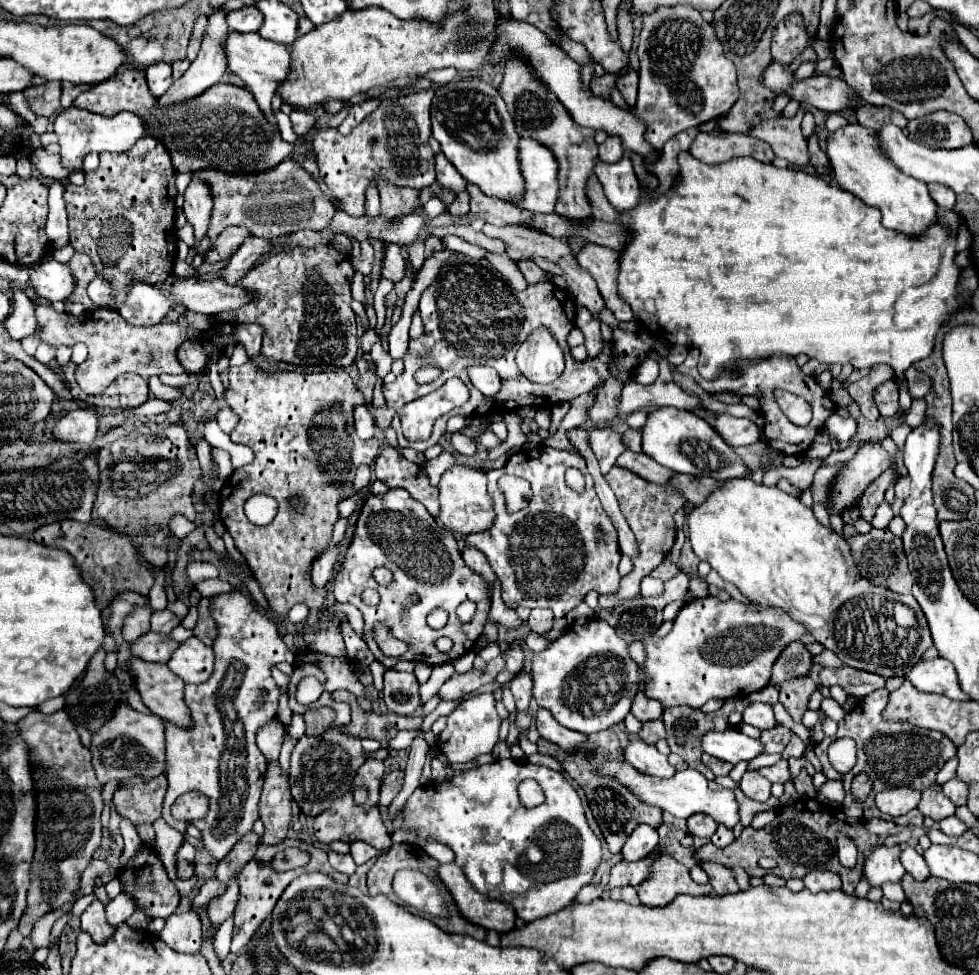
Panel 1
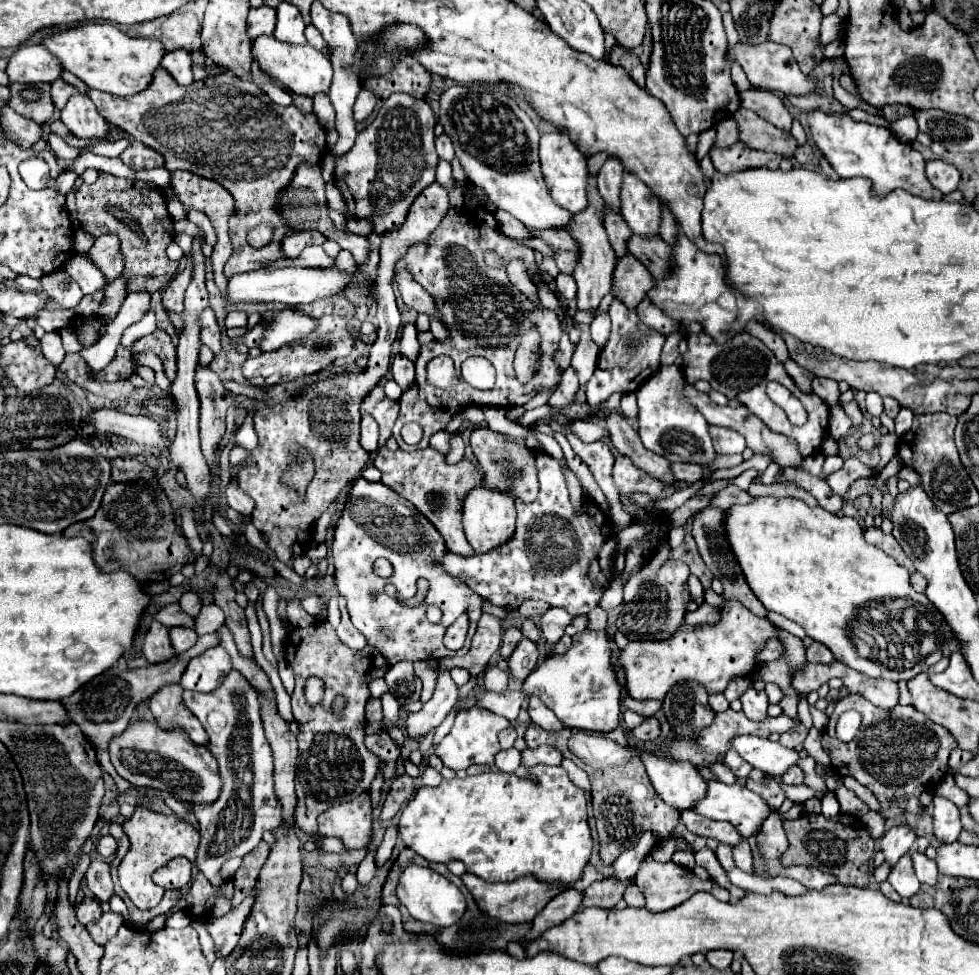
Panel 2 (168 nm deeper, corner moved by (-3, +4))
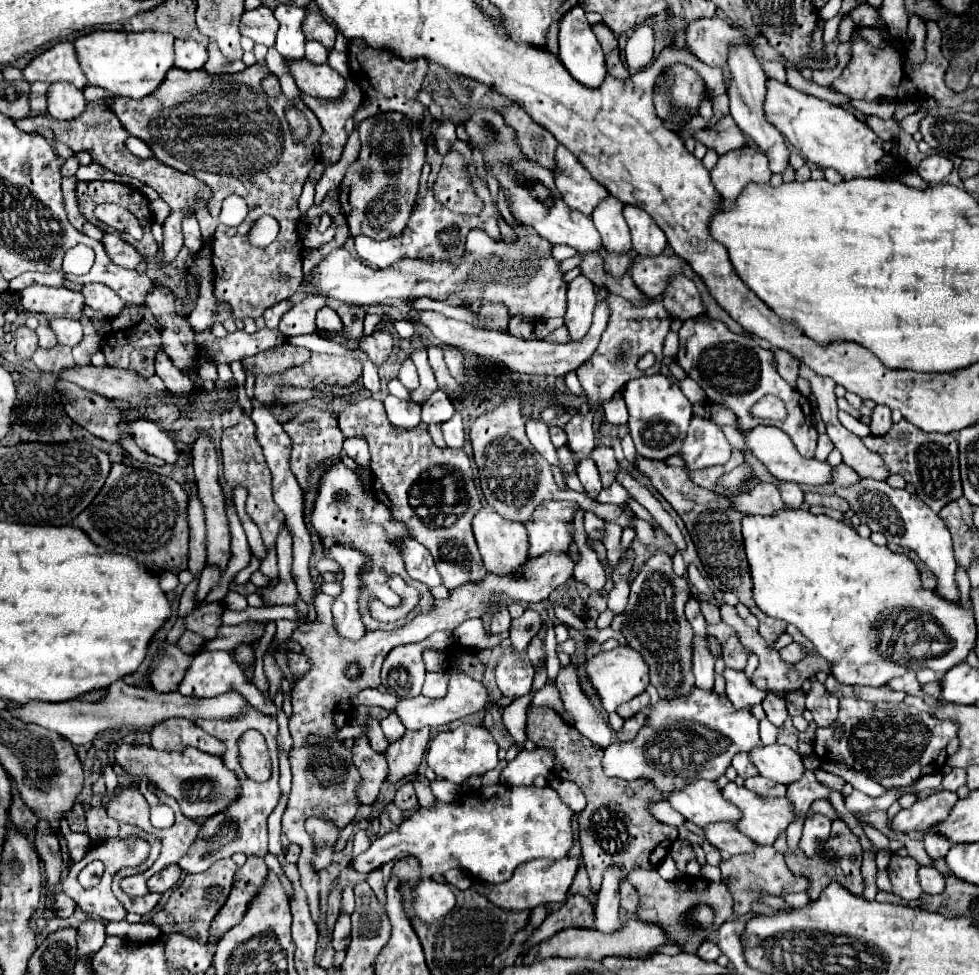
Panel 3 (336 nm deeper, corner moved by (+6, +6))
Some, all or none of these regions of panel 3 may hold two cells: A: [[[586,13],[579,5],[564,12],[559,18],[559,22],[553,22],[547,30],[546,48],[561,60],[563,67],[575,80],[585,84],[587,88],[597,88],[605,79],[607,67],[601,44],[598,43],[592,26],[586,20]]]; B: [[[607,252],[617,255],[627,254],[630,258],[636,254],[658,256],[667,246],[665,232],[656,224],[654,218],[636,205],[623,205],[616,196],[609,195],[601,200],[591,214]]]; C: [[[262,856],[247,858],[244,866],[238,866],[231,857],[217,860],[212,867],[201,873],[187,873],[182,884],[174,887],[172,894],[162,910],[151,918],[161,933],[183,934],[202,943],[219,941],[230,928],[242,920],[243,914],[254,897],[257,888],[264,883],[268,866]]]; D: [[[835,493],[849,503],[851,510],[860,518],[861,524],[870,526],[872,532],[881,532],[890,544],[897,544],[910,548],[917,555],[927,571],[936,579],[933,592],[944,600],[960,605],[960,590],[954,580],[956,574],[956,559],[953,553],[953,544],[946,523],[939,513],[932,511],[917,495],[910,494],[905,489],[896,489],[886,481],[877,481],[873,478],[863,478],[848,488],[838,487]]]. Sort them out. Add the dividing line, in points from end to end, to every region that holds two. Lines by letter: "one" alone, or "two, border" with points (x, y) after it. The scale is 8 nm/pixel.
A: two, border (558, 22), (557, 45), (559, 48), (559, 58)
B: two, border (623, 205), (623, 218), (629, 230), (632, 248), (637, 253)
C: two, border (239, 867), (232, 876), (232, 886), (227, 898), (211, 919), (208, 929), (209, 940)
D: one

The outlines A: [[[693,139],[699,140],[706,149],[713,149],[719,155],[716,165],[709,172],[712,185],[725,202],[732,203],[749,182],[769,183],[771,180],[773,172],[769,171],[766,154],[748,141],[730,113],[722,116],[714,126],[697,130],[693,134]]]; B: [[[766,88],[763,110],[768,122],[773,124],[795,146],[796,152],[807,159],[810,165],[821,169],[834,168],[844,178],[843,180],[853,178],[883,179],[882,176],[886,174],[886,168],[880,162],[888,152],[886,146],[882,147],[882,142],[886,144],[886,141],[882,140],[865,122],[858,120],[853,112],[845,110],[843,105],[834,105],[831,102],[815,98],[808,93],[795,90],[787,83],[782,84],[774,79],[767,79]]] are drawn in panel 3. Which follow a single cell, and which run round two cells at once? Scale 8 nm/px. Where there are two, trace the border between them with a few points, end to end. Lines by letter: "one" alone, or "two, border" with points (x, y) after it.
A: two, border (750, 144), (731, 149), (719, 155)
B: one

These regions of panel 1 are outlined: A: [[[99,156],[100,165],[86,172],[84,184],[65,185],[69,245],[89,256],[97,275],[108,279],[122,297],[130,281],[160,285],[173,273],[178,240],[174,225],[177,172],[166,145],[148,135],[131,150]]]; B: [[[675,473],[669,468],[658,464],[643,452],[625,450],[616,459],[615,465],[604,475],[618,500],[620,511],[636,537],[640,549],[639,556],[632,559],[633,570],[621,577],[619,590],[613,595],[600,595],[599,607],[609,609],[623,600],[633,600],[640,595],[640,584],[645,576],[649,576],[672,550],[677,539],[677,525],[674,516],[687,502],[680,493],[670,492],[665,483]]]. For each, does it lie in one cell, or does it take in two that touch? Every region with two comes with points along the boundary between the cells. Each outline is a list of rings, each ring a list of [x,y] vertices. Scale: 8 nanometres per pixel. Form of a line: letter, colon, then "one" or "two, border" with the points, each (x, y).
A: one
B: two, border (615, 465), (628, 469), (650, 482), (664, 485)

